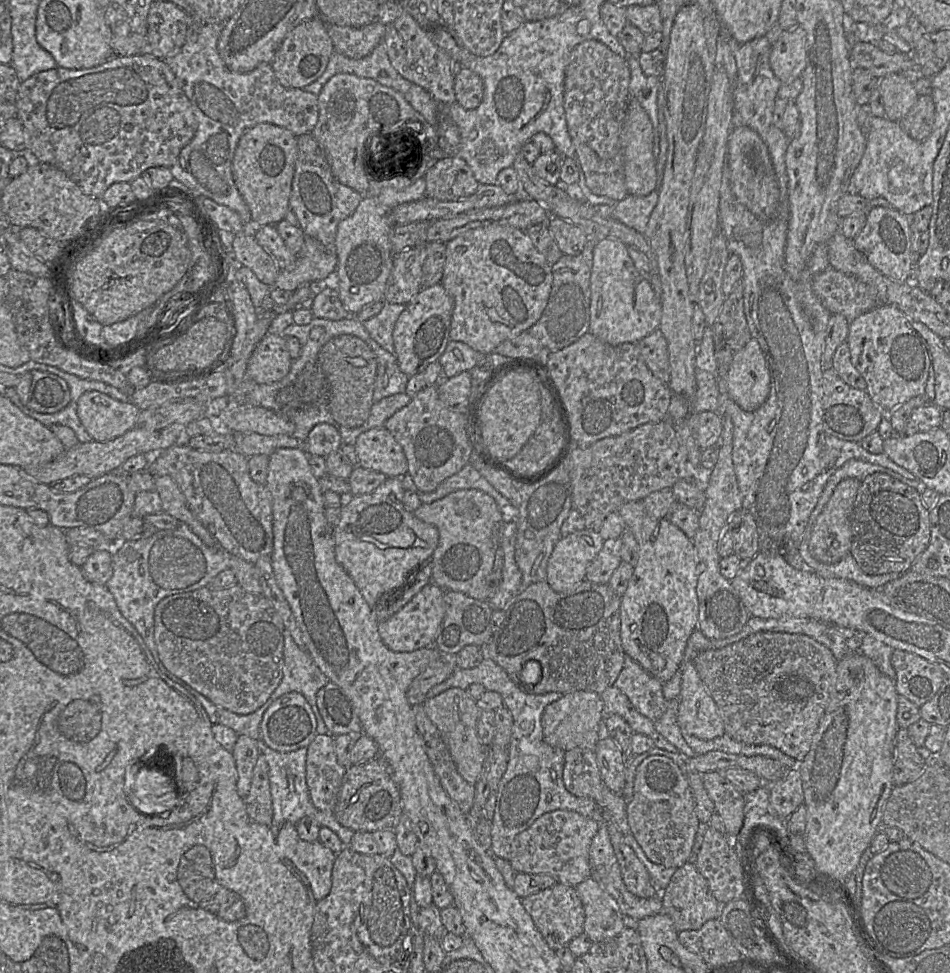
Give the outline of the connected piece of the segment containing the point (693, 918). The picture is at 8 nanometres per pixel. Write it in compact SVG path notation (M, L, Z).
M688 861L675 871L667 888L661 893L661 899L662 913L670 916L677 932L698 930L708 920L719 919L722 912L722 905L712 895L707 880L696 865Z

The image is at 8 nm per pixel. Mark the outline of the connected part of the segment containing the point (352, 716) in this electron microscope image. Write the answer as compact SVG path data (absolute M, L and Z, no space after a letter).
M333 682L318 690L316 704L332 736L362 734L361 723L347 695Z

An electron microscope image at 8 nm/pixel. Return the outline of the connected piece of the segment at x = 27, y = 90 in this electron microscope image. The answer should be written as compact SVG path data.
M114 55L105 63L86 69L66 69L55 67L34 74L21 82L17 94L17 118L22 122L27 134L27 149L40 163L46 163L63 171L88 196L101 199L103 193L115 182L130 183L150 167L164 166L170 168L176 162L180 151L192 140L196 133L197 121L190 101L181 89L176 76L166 63L151 55L135 56Z

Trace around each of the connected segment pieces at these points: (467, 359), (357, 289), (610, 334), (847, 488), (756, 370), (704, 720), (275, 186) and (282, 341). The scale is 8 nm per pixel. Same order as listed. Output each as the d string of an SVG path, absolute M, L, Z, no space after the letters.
M449 340L444 353L438 359L443 369L442 378L451 378L462 371L469 371L484 357L485 354L463 342Z
M422 177L403 190L385 188L378 195L364 195L356 210L338 223L335 237L337 267L332 283L350 315L356 315L371 303L383 301L394 259L390 243L394 226L391 225L391 211L397 205L417 201L425 194L426 182Z
M616 238L600 240L593 250L589 332L610 345L637 343L658 329L661 315L660 296L636 269L628 246Z
M855 478L842 480L818 515L808 542L810 555L824 564L839 562L851 549L851 512L861 482Z
M751 337L735 355L727 373L728 396L743 410L754 411L767 399L770 374L758 341Z
M693 661L682 662L681 689L678 696L677 723L681 731L701 740L725 734L717 706L695 669Z
M270 123L247 129L240 137L232 160L235 185L248 206L253 226L276 225L285 219L297 159L297 137Z
M267 333L248 360L246 377L256 384L278 382L289 373L291 363L285 337Z

